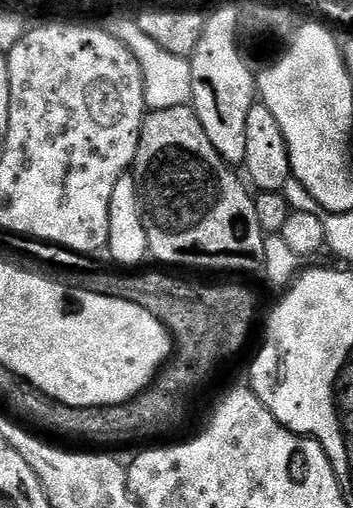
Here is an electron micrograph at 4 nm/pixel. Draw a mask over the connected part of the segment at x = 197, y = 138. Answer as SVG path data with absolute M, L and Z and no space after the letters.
M190 105L178 106L177 108L165 108L164 110L150 111L144 117L141 136L139 137L139 147L133 167L133 177L135 183L139 186L139 197L143 205L143 223L147 229L147 252L152 259L156 258L159 262L164 262L164 267L175 268L171 266L188 266L191 270L232 270L235 274L251 274L262 271L263 261L265 260L265 237L261 228L261 220L257 220L257 208L255 199L249 193L249 186L242 177L238 178L236 171L223 159L213 148L213 140L209 140L209 135L205 133L205 128L201 128L201 120L195 114Z

